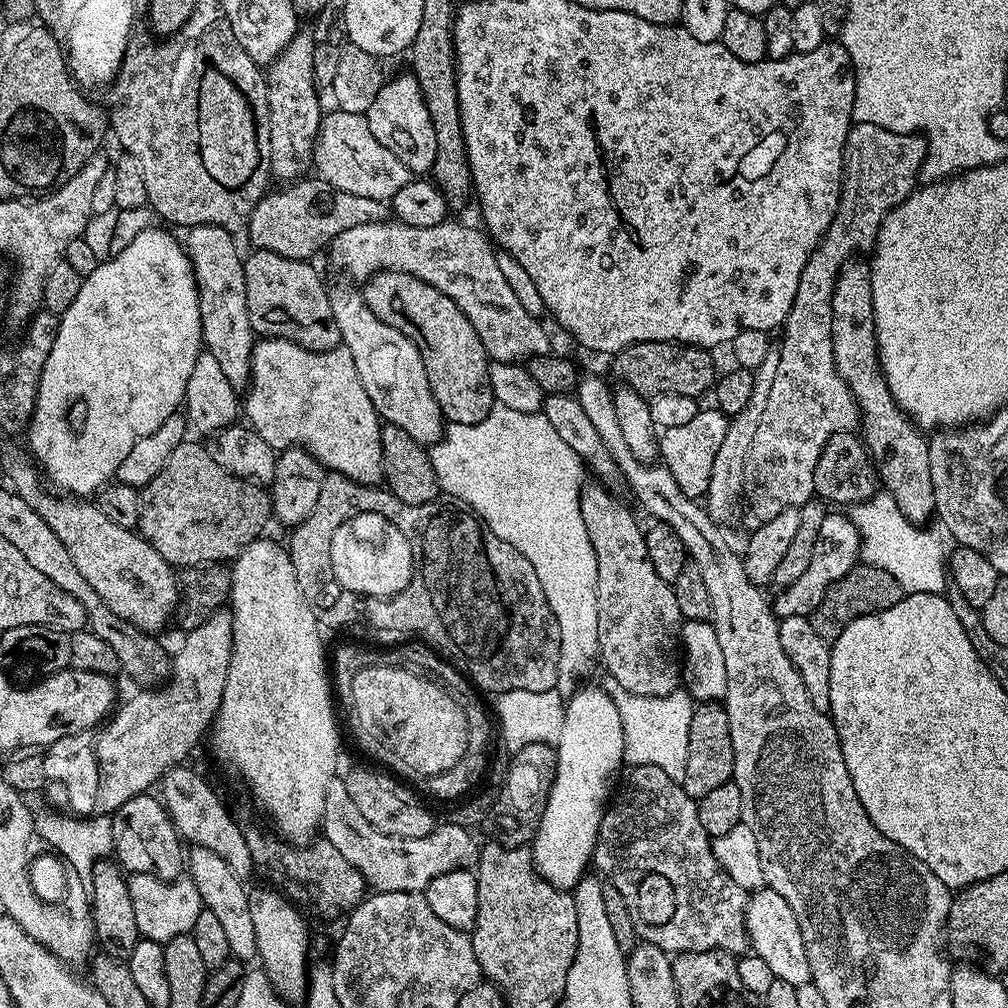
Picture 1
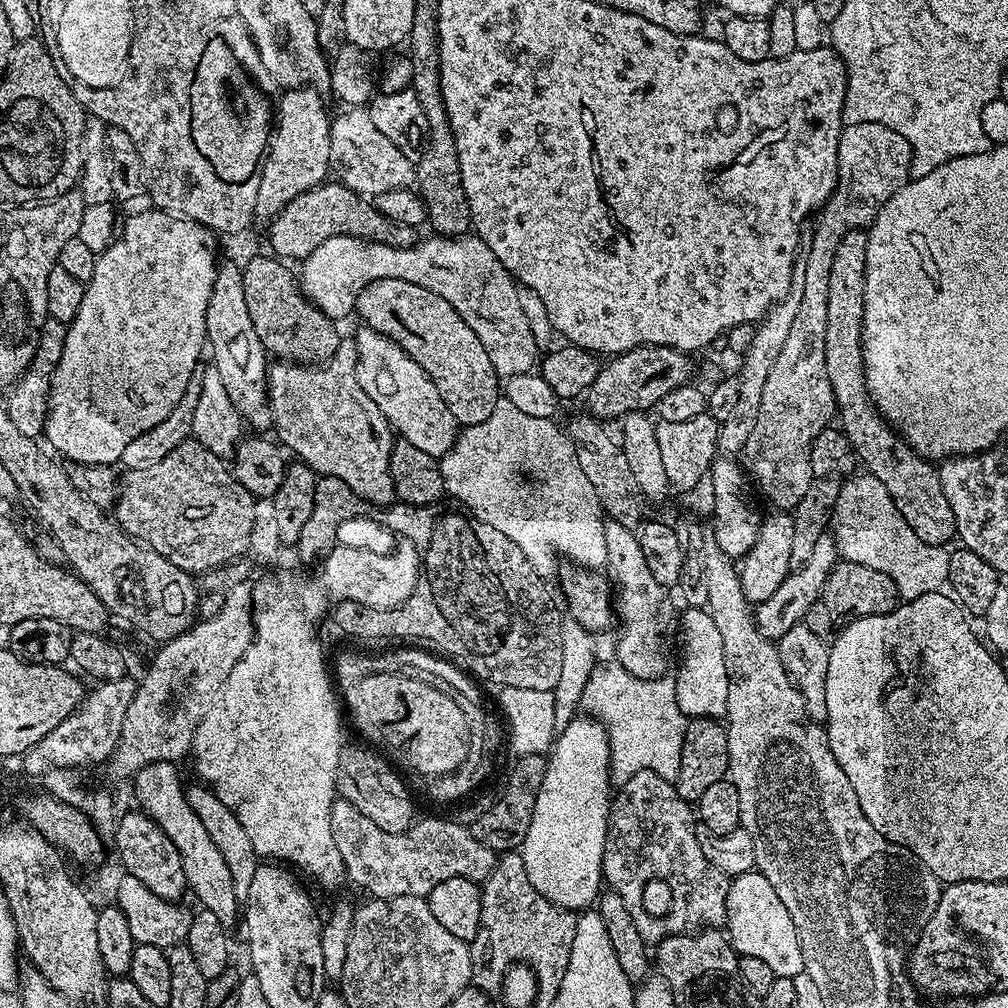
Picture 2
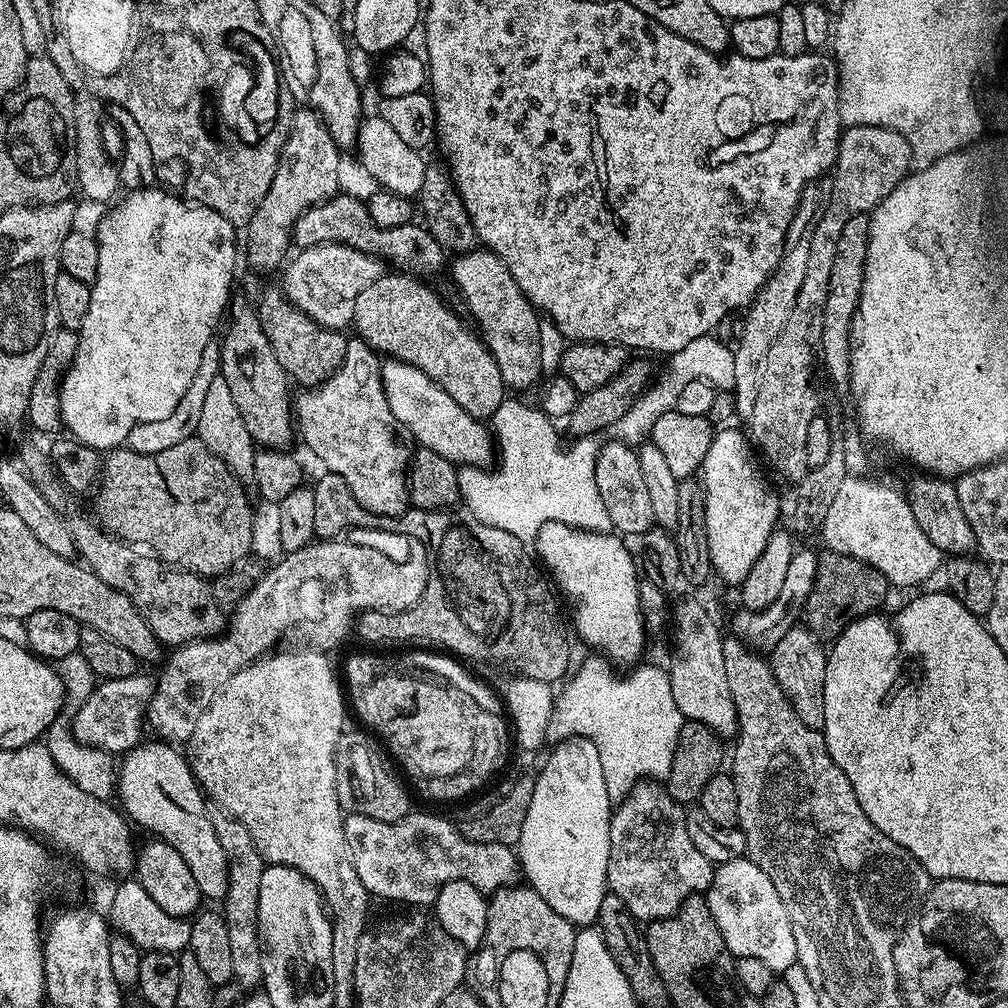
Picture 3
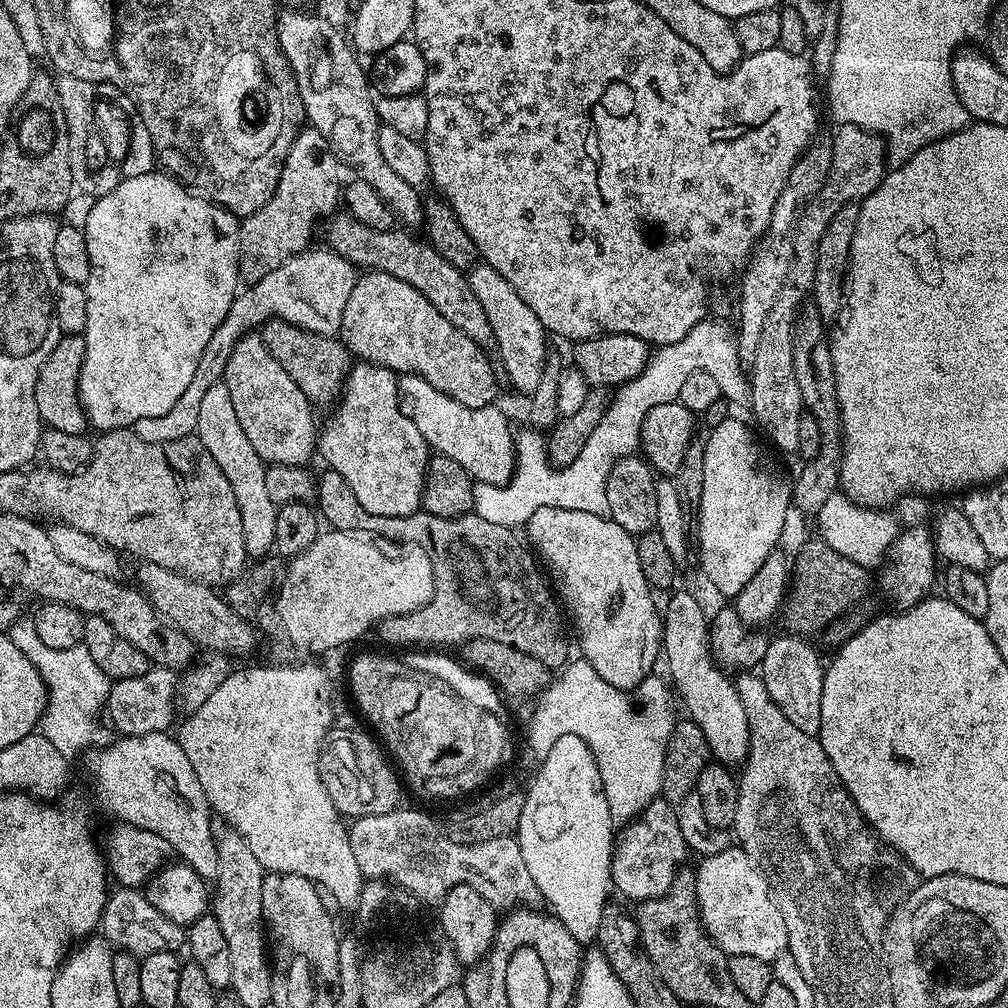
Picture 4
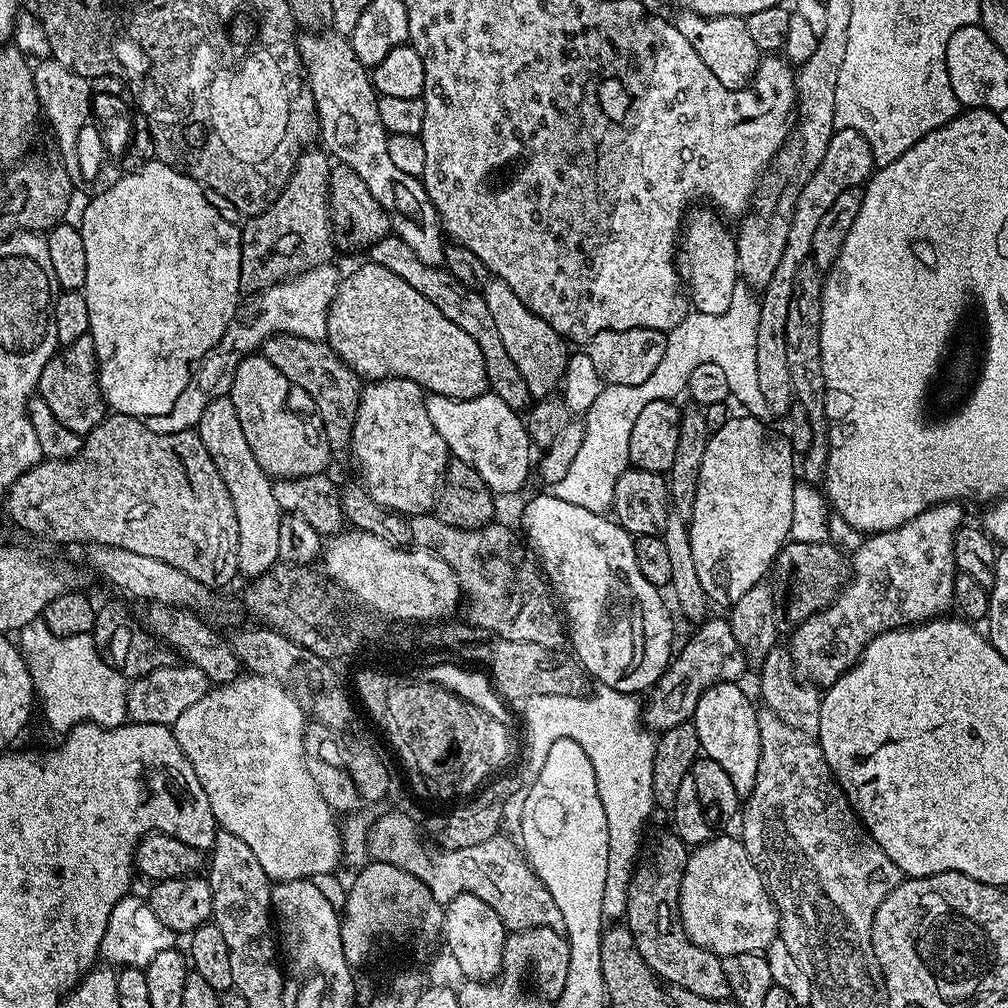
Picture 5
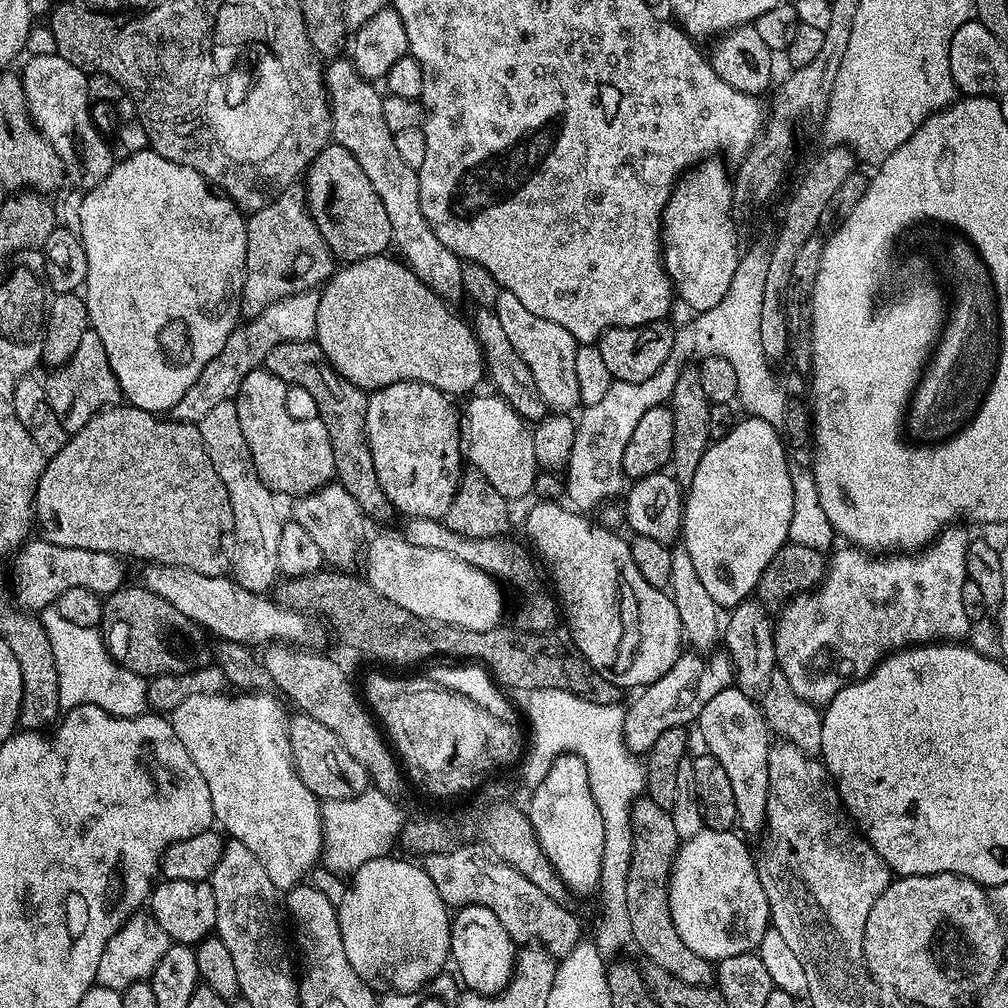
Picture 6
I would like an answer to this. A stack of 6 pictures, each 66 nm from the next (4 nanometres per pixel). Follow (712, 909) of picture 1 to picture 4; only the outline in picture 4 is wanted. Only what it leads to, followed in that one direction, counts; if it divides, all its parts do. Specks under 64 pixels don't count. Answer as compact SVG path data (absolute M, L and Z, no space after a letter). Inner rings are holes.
M663 798L652 800L619 833L612 854L612 882L615 891L620 891L628 900L643 902L665 896L672 889L672 883L678 879L676 872L680 863L690 856L682 830L678 830L678 818L673 805Z

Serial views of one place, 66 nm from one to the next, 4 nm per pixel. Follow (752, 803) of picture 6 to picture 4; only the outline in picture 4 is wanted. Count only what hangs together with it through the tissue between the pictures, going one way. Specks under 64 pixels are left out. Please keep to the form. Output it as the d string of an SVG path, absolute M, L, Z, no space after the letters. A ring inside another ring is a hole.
M673 591L671 595L672 597L668 600L668 609L663 609L662 612L662 656L663 659L668 659L668 672L667 675L670 677L672 675L671 683L674 685L676 683L675 691L678 693L680 691L680 696L682 699L684 699L684 708L687 713L687 715L696 723L698 726L702 726L702 734L706 734L706 742L710 746L710 750L712 751L713 757L719 763L725 765L725 766L733 766L732 764L736 764L735 766L743 765L744 761L748 758L748 747L750 746L750 722L746 718L746 710L744 707L742 707L742 698L738 698L738 690L736 689L736 685L734 683L733 677L729 675L727 671L717 661L714 659L712 654L712 646L708 643L708 629L710 627L710 616L709 613L704 613L704 608L702 605L700 605L700 600L698 597L695 596L692 592L676 592Z

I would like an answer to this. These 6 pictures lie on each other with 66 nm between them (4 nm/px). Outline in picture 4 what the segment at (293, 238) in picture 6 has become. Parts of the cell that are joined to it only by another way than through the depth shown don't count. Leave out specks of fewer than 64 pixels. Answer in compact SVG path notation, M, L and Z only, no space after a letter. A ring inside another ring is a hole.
M314 127L301 128L290 146L290 154L286 154L273 196L262 210L240 220L240 279L245 285L258 283L270 270L278 270L282 262L313 243L316 223L331 216L341 203L340 171L340 159L330 150L330 142Z

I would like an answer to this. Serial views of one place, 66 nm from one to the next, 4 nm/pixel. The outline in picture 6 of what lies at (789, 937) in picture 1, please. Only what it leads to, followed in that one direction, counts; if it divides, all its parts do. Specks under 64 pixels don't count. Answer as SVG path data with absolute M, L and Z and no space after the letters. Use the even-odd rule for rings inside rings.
M704 827L701 832L681 843L668 879L668 905L674 930L678 930L682 942L686 942L694 954L713 962L759 949L762 934L768 932L770 927L768 899L758 878L753 849L751 852L744 845L743 835L736 835L735 831L723 832Z

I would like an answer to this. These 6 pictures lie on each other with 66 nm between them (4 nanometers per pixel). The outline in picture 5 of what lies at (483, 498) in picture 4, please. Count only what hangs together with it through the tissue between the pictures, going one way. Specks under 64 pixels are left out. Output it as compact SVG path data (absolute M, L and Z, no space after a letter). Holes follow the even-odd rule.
M743 282L737 283L734 299L730 301L730 310L724 314L689 311L688 316L667 333L666 354L662 354L662 362L658 362L654 374L650 374L646 382L638 386L604 386L583 417L586 436L582 438L582 446L579 447L566 478L554 485L555 496L562 498L562 502L574 502L591 512L607 513L613 507L615 483L629 467L630 430L634 430L638 414L649 402L675 401L676 395L679 392L681 395L687 389L690 370L694 370L694 366L702 366L702 362L714 362L714 366L722 366L726 382L730 382L730 393L744 407L741 409L757 418L767 417L769 411L766 398L762 398L762 390L758 386L756 361L759 313L760 305L753 289Z

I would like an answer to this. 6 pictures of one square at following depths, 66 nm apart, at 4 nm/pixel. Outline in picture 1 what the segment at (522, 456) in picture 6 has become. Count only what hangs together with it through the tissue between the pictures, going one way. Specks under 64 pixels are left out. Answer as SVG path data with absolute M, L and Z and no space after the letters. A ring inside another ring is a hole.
M332 288L330 292L334 322L338 322L340 339L343 347L350 350L350 358L354 358L354 370L358 370L358 378L362 382L362 390L376 407L381 421L398 426L398 430L406 430L414 442L431 446L440 441L444 435L446 421L440 412L436 396L430 390L430 382L426 378L426 370L422 358L418 354L418 346L406 333L387 322L355 292L352 288Z

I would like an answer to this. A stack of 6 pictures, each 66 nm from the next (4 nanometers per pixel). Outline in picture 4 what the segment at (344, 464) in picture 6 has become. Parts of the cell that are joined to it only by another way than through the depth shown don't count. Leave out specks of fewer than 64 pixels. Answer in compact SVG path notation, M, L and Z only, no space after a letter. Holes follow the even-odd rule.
M279 318L267 320L258 334L264 339L266 350L270 350L274 358L278 358L278 366L282 366L282 370L286 370L290 378L294 378L294 386L298 386L298 390L306 394L313 406L332 406L339 401L354 363L354 357L343 340L336 336L323 336L302 330Z

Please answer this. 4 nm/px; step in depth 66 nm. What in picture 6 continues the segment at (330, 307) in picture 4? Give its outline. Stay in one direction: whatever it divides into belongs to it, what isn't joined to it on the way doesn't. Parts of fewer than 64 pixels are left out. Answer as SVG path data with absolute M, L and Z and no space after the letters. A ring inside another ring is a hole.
M315 291L296 292L266 306L266 310L244 322L248 324L241 323L230 334L230 338L226 338L226 346L222 346L222 350L208 363L206 370L198 374L198 382L194 382L194 386L190 386L190 390L186 390L182 398L178 398L170 413L171 419L198 422L206 418L206 414L210 414L214 406L219 406L227 400L235 400L242 386L242 378L261 367L266 354L270 354L274 346L286 342L312 340L316 335L319 301L320 297Z

